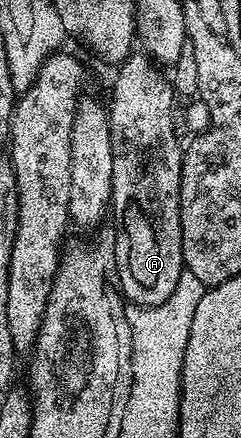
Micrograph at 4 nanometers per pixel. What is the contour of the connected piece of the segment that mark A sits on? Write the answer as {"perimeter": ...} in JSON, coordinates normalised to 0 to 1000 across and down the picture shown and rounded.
{"perimeter":[[[548,121],[477,155],[465,237],[444,237],[448,292],[465,306],[465,461],[456,491],[481,498],[481,628],[515,678],[573,701],[651,701],[722,669],[763,607],[755,495],[747,493],[747,365],[755,326],[730,320],[714,283],[722,201],[668,155],[614,126]]]}

